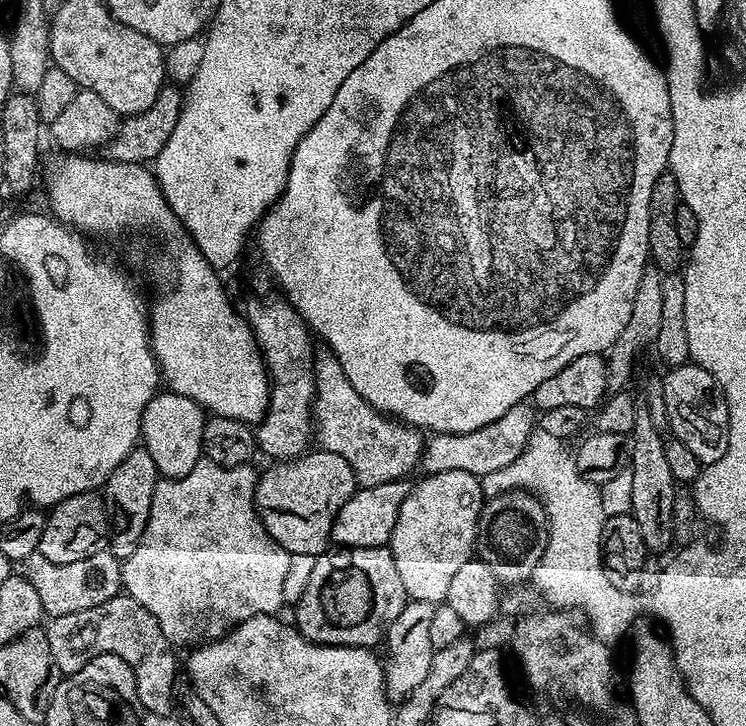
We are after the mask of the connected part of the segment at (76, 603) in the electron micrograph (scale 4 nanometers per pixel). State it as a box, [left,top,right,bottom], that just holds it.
[22,551,122,618]

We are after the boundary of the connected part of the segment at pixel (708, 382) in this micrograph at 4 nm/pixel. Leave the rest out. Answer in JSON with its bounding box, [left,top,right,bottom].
[662,362,728,465]

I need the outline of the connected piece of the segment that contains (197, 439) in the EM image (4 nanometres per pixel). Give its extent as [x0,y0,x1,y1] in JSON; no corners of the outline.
[140,390,206,480]

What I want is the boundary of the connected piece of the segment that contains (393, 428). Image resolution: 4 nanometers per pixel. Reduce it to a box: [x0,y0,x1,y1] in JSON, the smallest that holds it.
[312,350,425,488]

